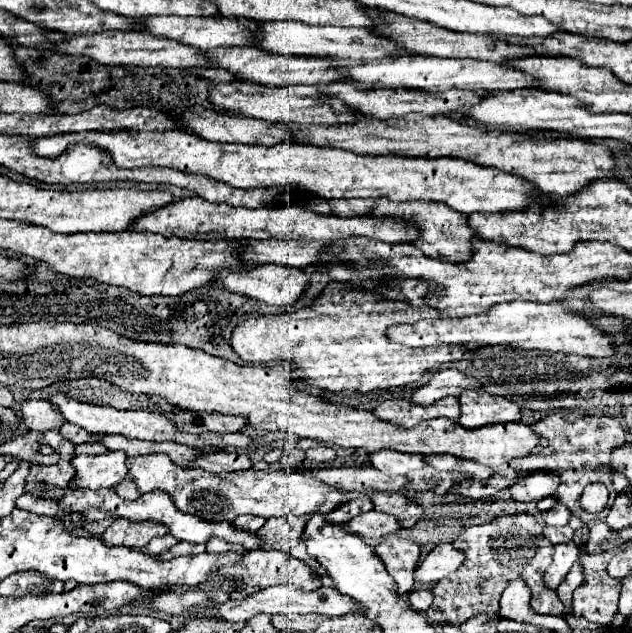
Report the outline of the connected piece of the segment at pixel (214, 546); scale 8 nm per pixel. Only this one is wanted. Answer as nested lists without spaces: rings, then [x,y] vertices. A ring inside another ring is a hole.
[[[210,539],[210,543],[206,545],[208,553],[224,553],[224,551],[244,551],[244,547],[230,547],[230,543],[222,541],[222,539]]]

